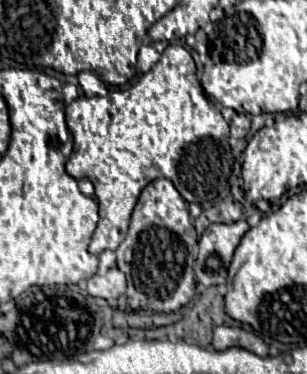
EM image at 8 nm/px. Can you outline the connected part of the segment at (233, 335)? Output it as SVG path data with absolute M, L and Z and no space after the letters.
M217 326L213 330L213 348L215 350L229 350L229 348L245 348L257 356L267 356L269 348L267 344L257 338L253 332L247 332L243 328L233 328L233 326Z

